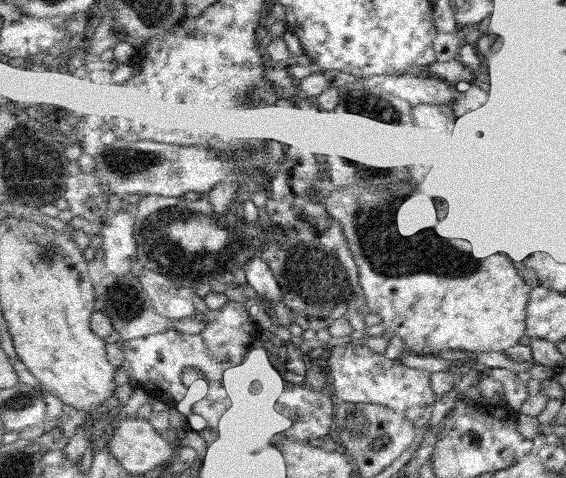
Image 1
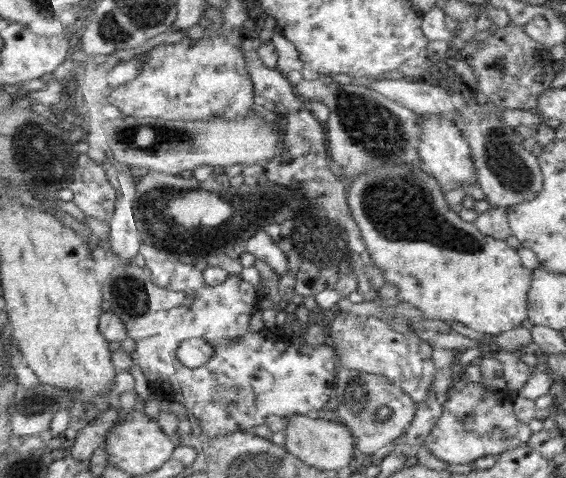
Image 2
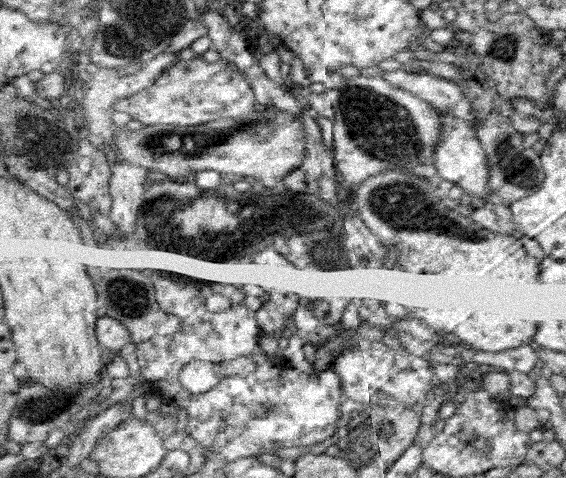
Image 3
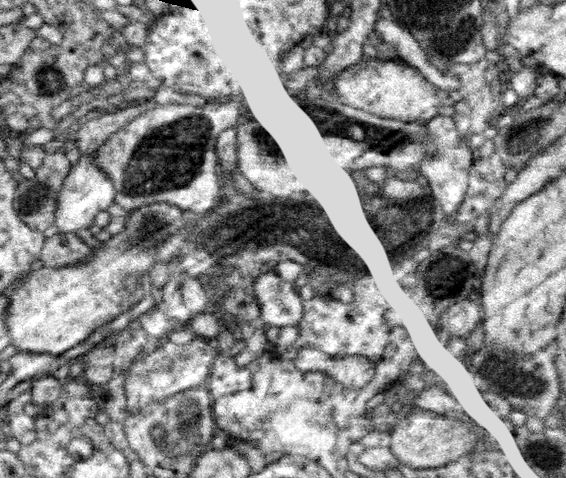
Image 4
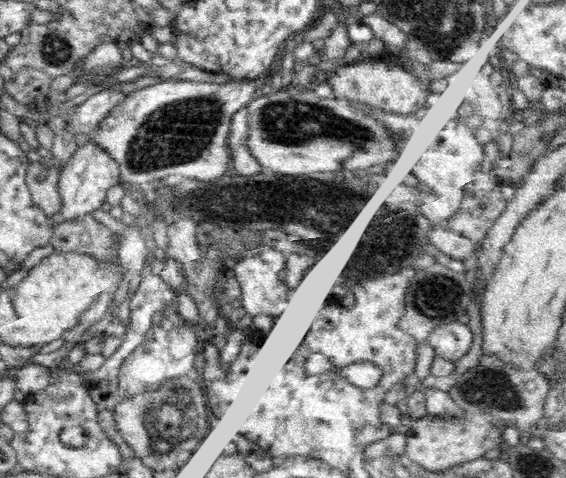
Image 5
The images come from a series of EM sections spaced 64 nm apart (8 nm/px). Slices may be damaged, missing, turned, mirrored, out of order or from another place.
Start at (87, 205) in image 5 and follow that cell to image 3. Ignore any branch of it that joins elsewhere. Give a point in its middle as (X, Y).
(460, 157)

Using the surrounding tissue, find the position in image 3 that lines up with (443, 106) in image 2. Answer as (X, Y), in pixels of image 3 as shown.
(447, 96)

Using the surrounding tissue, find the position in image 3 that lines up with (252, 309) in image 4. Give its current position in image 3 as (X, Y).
(302, 321)

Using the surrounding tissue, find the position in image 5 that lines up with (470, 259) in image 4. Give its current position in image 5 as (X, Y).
(465, 281)

